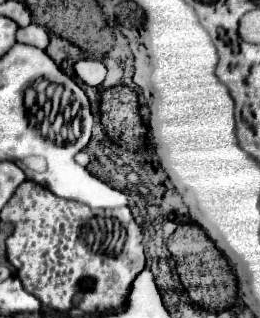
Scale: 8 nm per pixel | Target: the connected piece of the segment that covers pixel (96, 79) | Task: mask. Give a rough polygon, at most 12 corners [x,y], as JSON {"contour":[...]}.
{"contour":[[92,58],[78,60],[74,72],[88,86],[100,86],[106,66]]}

